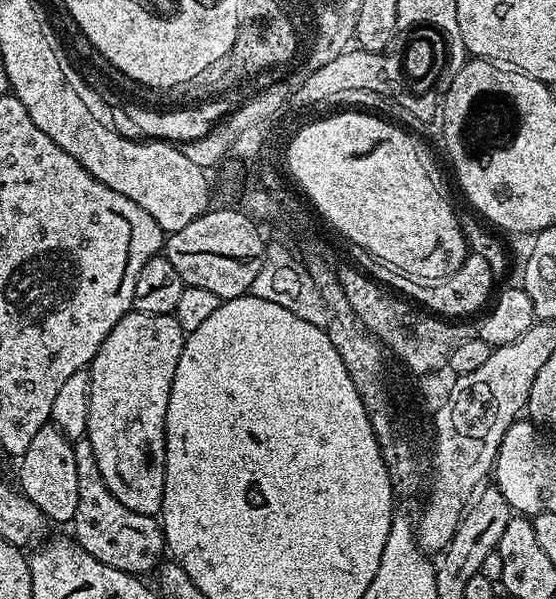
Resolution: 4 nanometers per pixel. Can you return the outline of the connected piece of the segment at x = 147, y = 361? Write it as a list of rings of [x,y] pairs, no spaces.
[[[132,309],[124,318],[117,320],[117,324],[113,324],[113,332],[109,332],[109,336],[105,336],[97,356],[93,356],[89,367],[91,376],[89,380],[89,424],[87,425],[85,440],[89,444],[93,444],[93,456],[97,456],[97,468],[101,468],[101,476],[105,480],[109,492],[113,492],[113,496],[117,496],[117,500],[121,500],[121,504],[125,504],[125,508],[129,508],[138,514],[155,516],[163,508],[163,466],[167,463],[165,460],[165,452],[167,451],[167,409],[169,408],[169,396],[173,388],[173,376],[177,372],[177,360],[181,360],[184,341],[183,329],[181,324],[177,324],[174,314],[146,314],[140,310]]]

